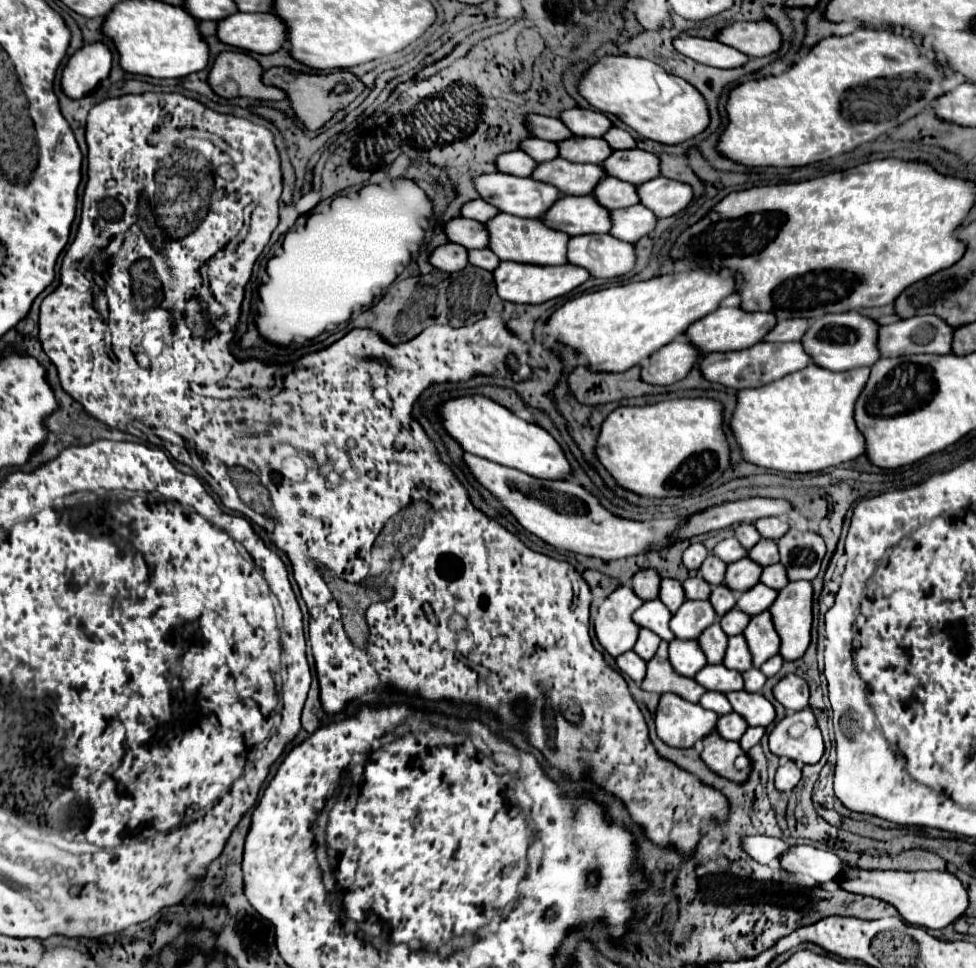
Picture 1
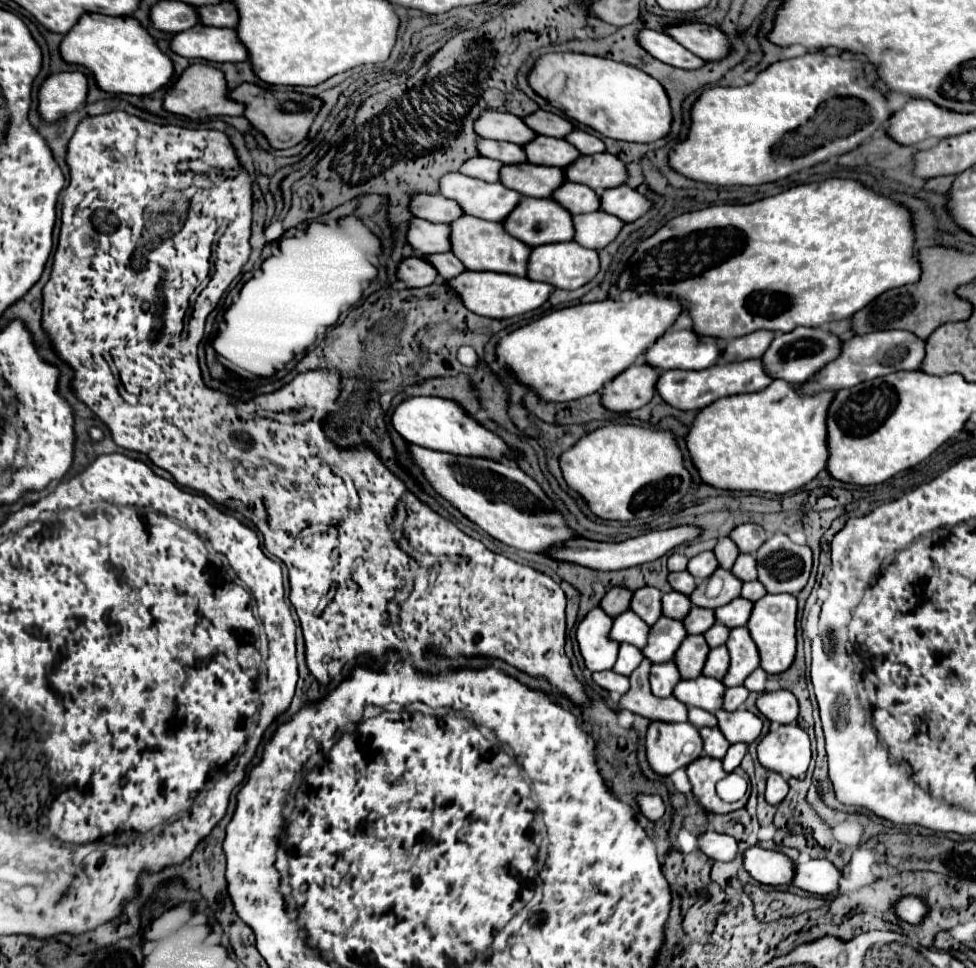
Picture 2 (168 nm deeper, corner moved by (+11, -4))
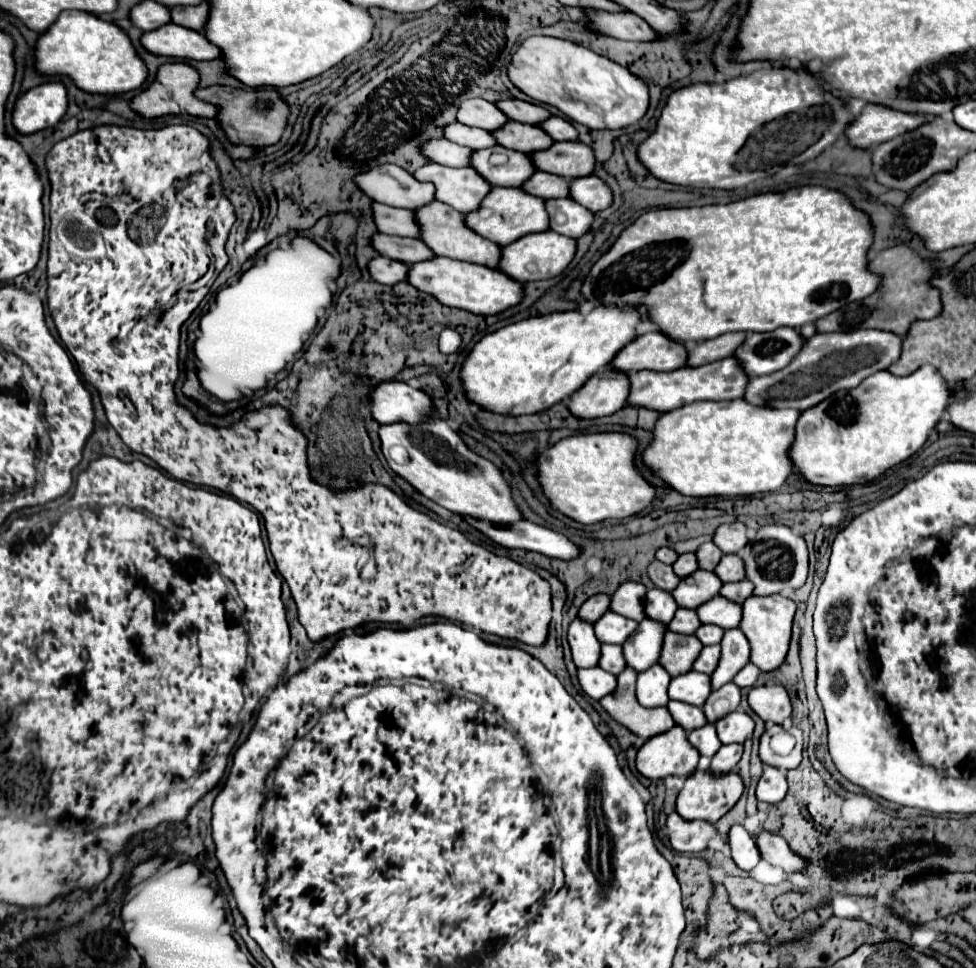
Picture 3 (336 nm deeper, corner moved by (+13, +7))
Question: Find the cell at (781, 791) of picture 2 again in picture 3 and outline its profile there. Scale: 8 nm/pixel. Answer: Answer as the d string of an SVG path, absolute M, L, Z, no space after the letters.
M763 765L763 775L757 783L757 799L765 803L777 803L787 793L787 779L785 773L777 767Z

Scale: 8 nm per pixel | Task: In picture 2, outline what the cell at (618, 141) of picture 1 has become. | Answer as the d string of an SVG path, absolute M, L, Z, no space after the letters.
M573 130L567 136L567 142L573 144L575 148L579 148L581 154L595 154L595 152L603 152L603 142L599 138L595 138L589 132L583 130Z

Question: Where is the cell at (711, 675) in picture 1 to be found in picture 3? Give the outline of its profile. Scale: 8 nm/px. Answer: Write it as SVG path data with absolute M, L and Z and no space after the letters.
M689 671L671 679L669 699L677 699L683 703L691 703L703 707L711 693L711 677L699 671Z

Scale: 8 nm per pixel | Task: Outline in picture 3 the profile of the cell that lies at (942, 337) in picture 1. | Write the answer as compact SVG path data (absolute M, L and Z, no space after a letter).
M879 329L817 333L805 343L801 353L797 355L797 359L793 359L793 363L789 363L789 367L785 367L785 371L777 371L773 375L765 375L765 377L753 377L749 381L749 387L747 387L743 397L755 405L771 405L777 409L797 407L799 411L803 411L805 407L811 407L813 403L827 399L829 395L833 395L833 391L857 387L857 383L861 383L865 377L869 377L881 369L891 367L901 357L901 347L903 347L903 339L897 333L879 331Z

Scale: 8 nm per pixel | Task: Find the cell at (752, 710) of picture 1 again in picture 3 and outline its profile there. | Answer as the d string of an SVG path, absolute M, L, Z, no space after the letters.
M733 711L725 717L721 717L717 723L717 735L721 743L743 743L747 737L751 737L755 729L755 721L745 711Z

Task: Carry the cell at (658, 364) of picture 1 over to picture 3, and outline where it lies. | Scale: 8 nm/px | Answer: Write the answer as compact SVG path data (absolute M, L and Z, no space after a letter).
M605 365L589 379L589 383L585 383L585 387L581 387L581 391L571 395L567 407L575 417L581 419L613 415L627 403L629 391L629 375L625 371L613 369L611 365Z

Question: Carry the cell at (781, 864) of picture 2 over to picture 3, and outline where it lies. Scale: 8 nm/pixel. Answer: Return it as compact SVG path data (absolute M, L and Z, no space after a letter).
M741 825L731 827L729 845L731 845L731 857L739 869L751 871L761 861L761 853L757 849L755 837L745 827L741 827Z

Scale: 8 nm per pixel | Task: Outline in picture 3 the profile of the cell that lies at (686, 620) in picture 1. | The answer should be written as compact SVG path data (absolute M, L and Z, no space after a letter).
M643 619L637 631L623 643L623 655L629 667L637 673L655 665L661 657L663 637L667 633L667 625L655 619Z

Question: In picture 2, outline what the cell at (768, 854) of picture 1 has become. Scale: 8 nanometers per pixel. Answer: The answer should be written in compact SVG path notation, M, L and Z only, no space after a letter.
M703 832L697 838L697 848L711 860L731 862L737 854L737 840L719 832Z

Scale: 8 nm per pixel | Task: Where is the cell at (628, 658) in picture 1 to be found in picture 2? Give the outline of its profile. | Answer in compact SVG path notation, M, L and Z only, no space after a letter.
M605 670L605 672L595 672L593 674L593 682L607 690L607 692L617 692L617 694L625 694L629 690L629 678L623 678L621 674L615 674L613 670Z

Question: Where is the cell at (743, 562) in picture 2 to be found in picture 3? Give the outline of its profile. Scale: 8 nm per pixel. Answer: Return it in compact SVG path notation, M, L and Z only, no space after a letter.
M723 555L721 563L715 567L717 575L721 575L723 583L745 579L745 563L737 555Z

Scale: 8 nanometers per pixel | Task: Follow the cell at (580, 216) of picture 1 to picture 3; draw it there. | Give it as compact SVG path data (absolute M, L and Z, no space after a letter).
M493 187L493 191L489 193L489 199L485 199L485 203L477 209L471 211L467 215L467 223L469 227L473 227L473 231L485 235L487 239L493 239L495 243L501 243L501 247L521 239L523 235L529 233L541 233L549 229L549 215L545 209L545 199L529 195L521 189L513 189L513 187Z

